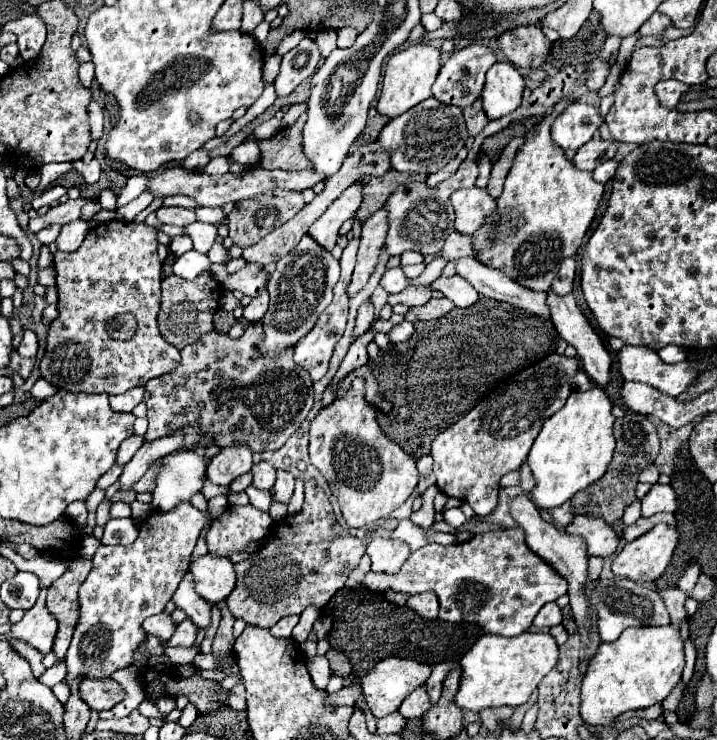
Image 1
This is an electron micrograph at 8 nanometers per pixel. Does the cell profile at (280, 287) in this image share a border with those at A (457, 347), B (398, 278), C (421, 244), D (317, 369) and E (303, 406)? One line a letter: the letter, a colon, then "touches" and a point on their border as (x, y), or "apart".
A: apart
B: apart
C: apart
D: touches (326, 307)
E: touches (264, 353)

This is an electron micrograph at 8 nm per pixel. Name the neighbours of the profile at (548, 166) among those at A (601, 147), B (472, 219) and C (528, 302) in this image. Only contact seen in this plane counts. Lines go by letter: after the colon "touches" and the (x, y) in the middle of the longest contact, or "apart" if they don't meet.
A: touches (579, 168)
B: touches (486, 217)
C: touches (509, 276)

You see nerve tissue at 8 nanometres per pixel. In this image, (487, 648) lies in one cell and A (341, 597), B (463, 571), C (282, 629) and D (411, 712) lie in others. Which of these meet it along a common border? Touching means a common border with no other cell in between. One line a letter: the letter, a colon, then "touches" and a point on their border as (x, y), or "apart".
A: touches (469, 648)
B: touches (504, 635)
C: apart
D: apart

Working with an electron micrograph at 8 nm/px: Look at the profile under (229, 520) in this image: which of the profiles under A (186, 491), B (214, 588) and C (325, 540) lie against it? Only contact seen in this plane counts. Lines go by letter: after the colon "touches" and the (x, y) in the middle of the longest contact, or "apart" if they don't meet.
A: apart
B: touches (218, 556)
C: touches (270, 531)

